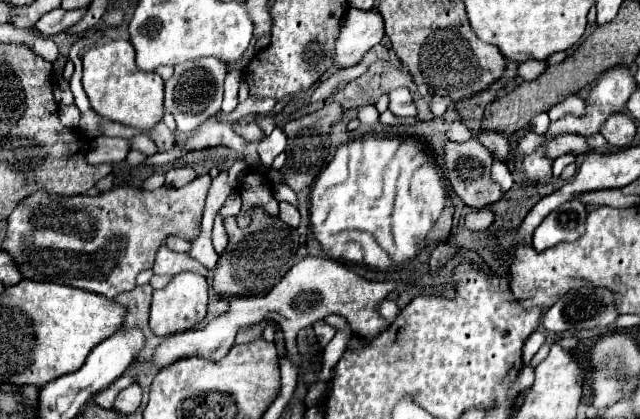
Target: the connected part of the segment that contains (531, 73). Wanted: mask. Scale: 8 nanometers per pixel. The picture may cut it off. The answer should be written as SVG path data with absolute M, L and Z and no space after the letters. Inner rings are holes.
M529 60L529 62L523 62L517 66L517 76L523 78L523 80L535 80L543 70L545 70L545 62L539 62L539 60Z

